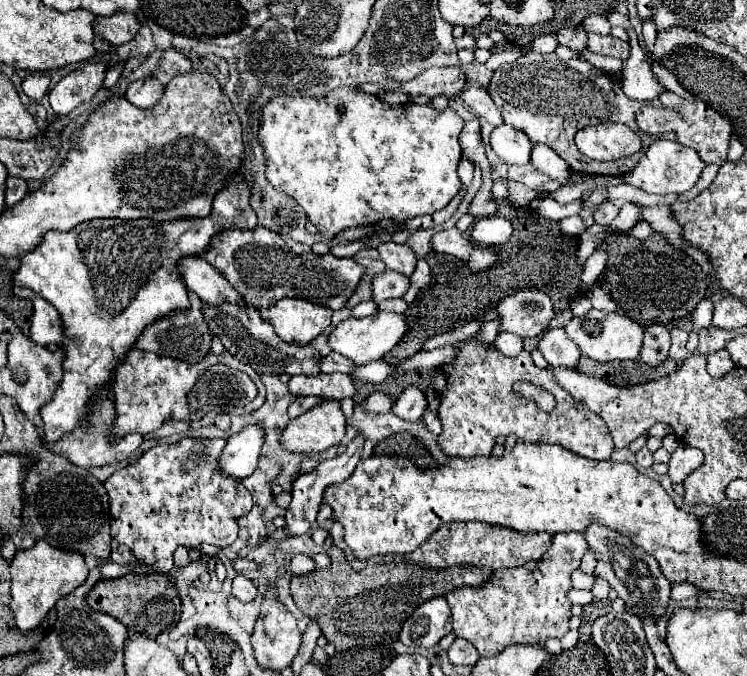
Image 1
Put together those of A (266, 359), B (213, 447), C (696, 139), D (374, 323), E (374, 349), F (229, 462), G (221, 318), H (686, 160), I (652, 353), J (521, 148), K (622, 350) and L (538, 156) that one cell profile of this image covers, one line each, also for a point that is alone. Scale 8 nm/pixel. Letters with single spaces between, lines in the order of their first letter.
A G
B
C
D E
F
H
I
J
K
L

